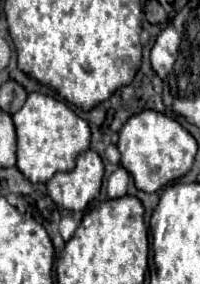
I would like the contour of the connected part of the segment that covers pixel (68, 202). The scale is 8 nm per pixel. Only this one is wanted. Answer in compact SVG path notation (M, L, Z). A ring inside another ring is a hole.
M85 151L77 157L77 165L69 173L57 173L47 191L55 205L67 211L83 211L89 201L99 195L103 181L103 161L95 151Z

